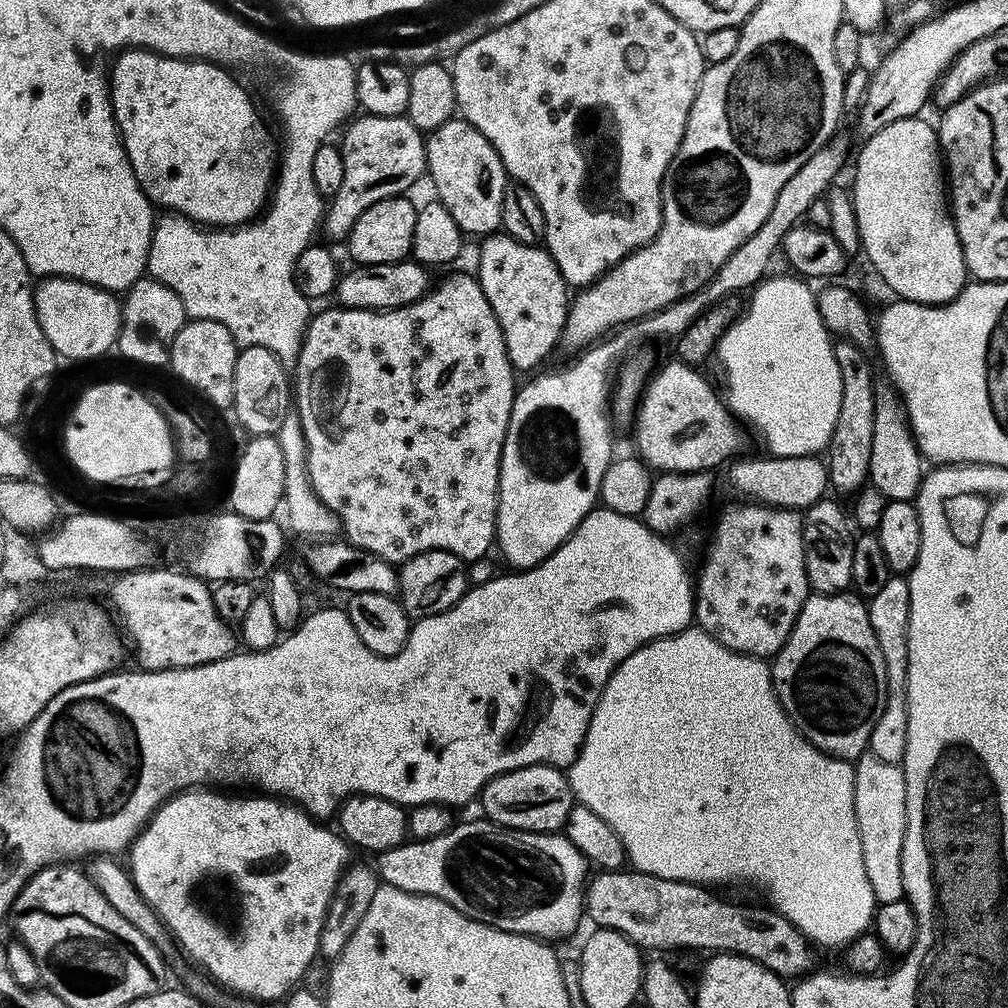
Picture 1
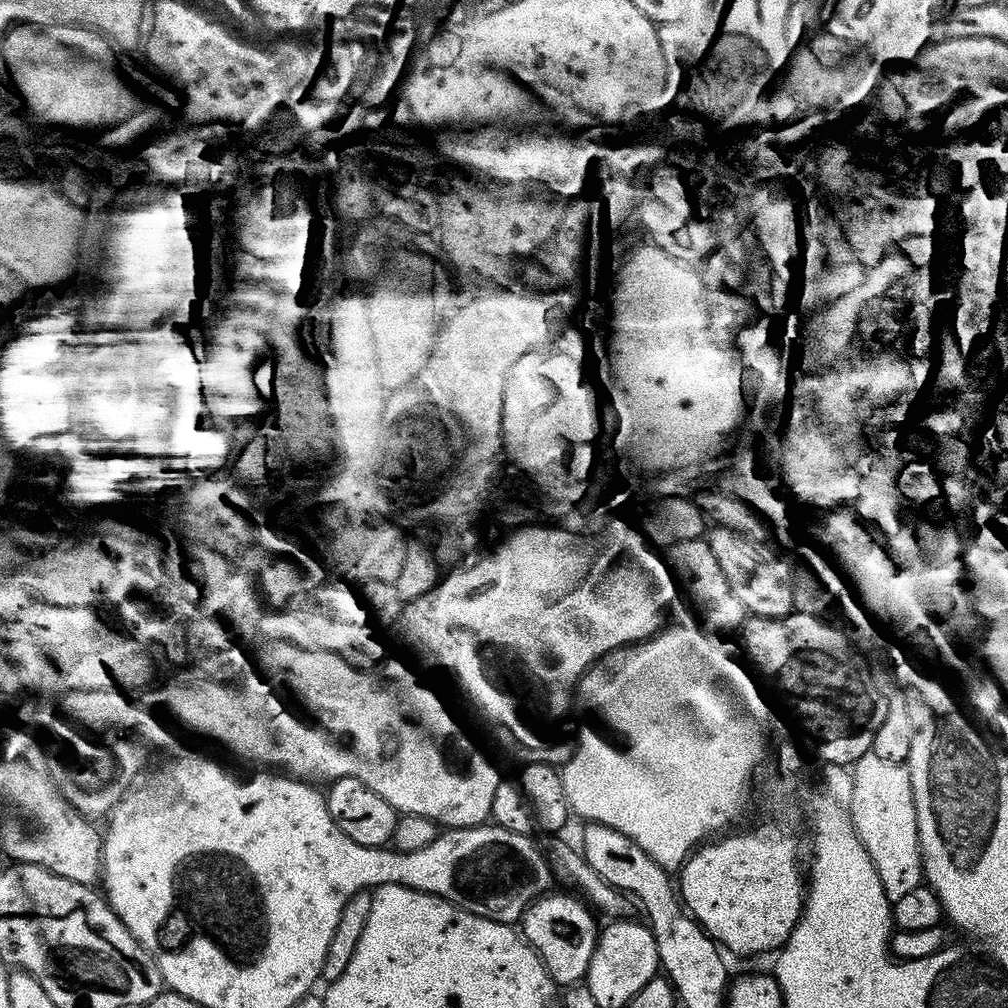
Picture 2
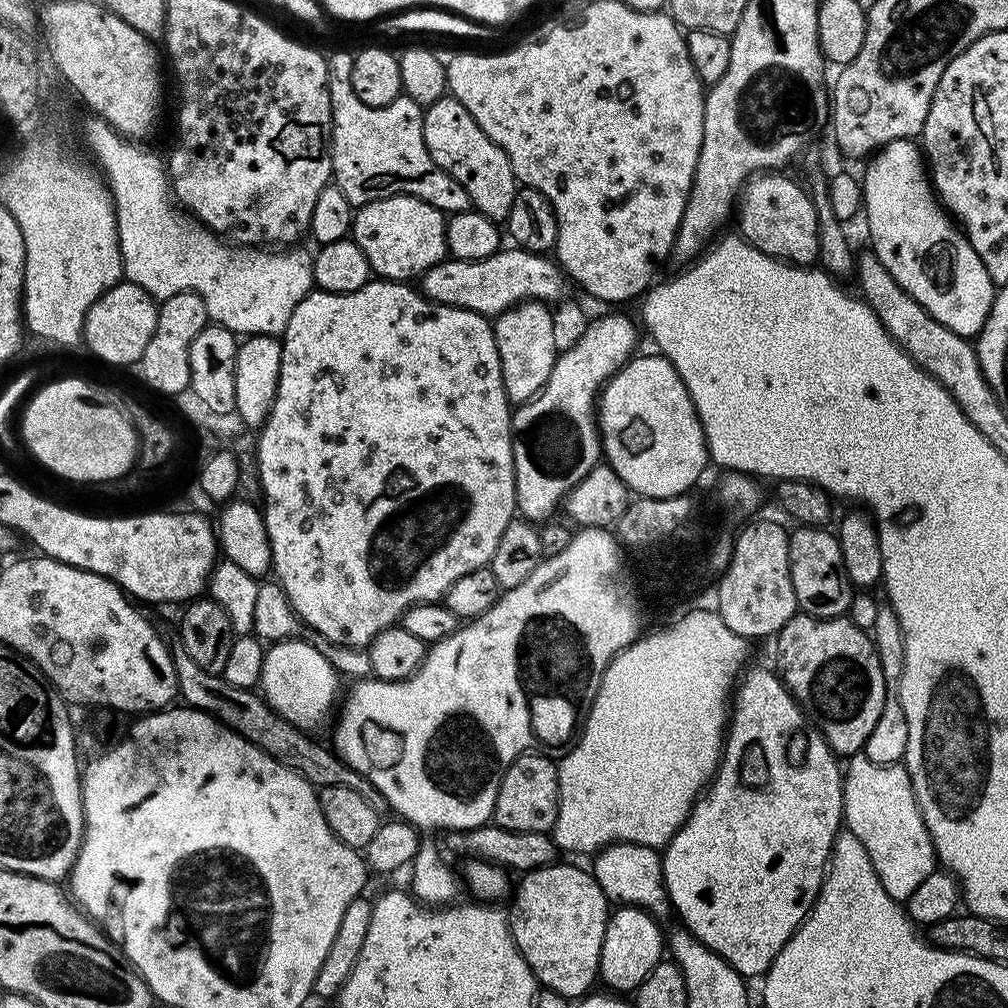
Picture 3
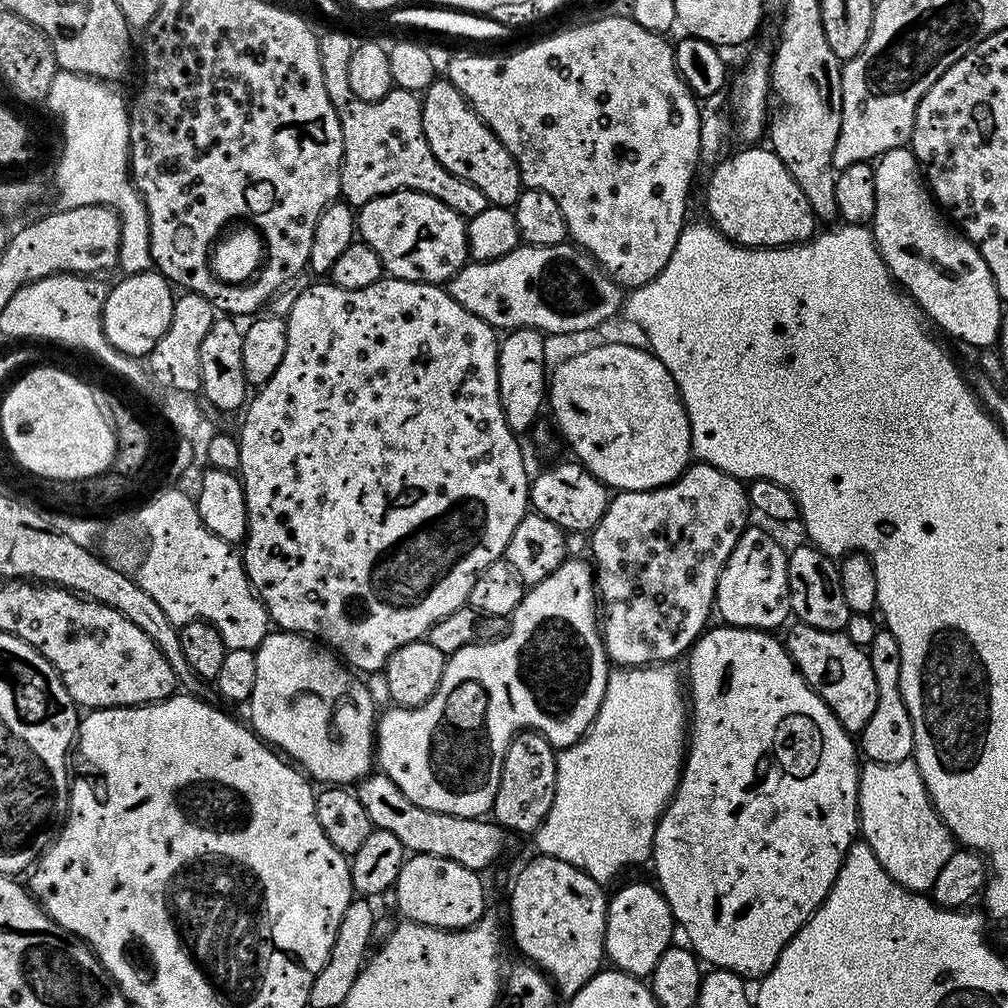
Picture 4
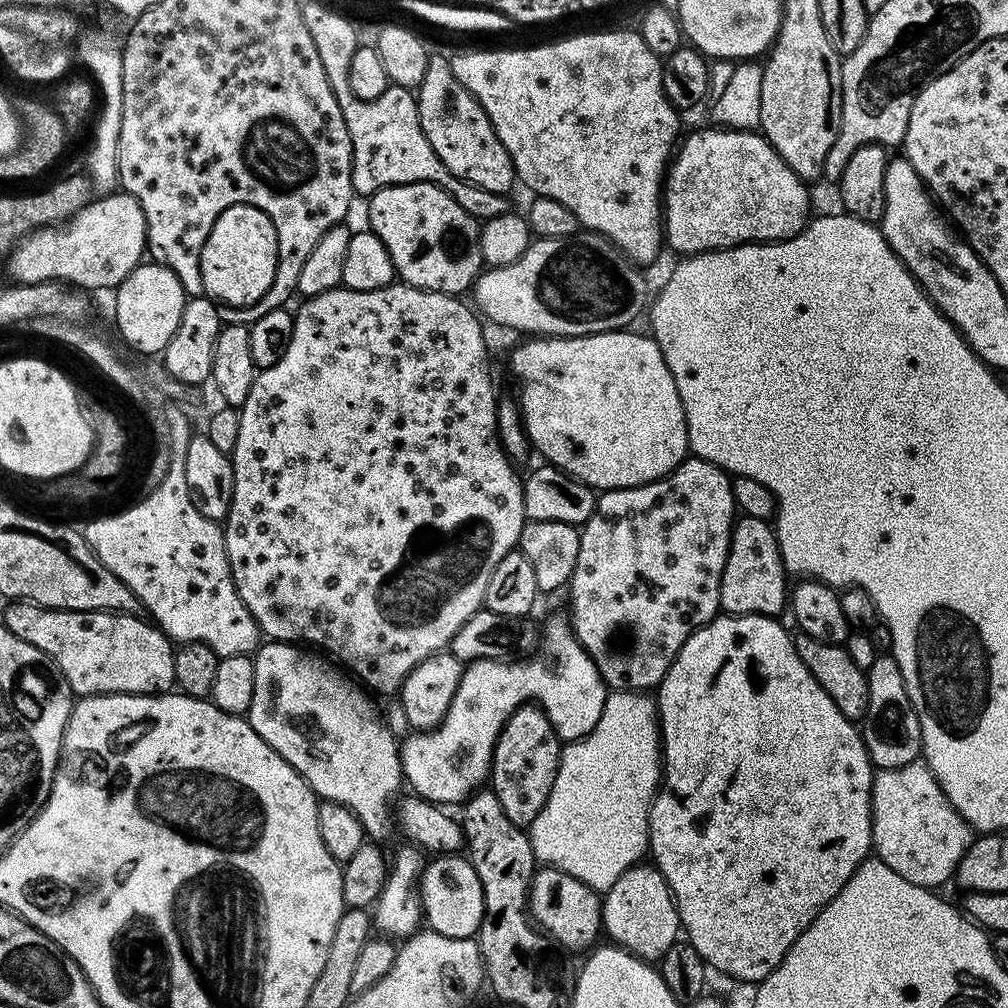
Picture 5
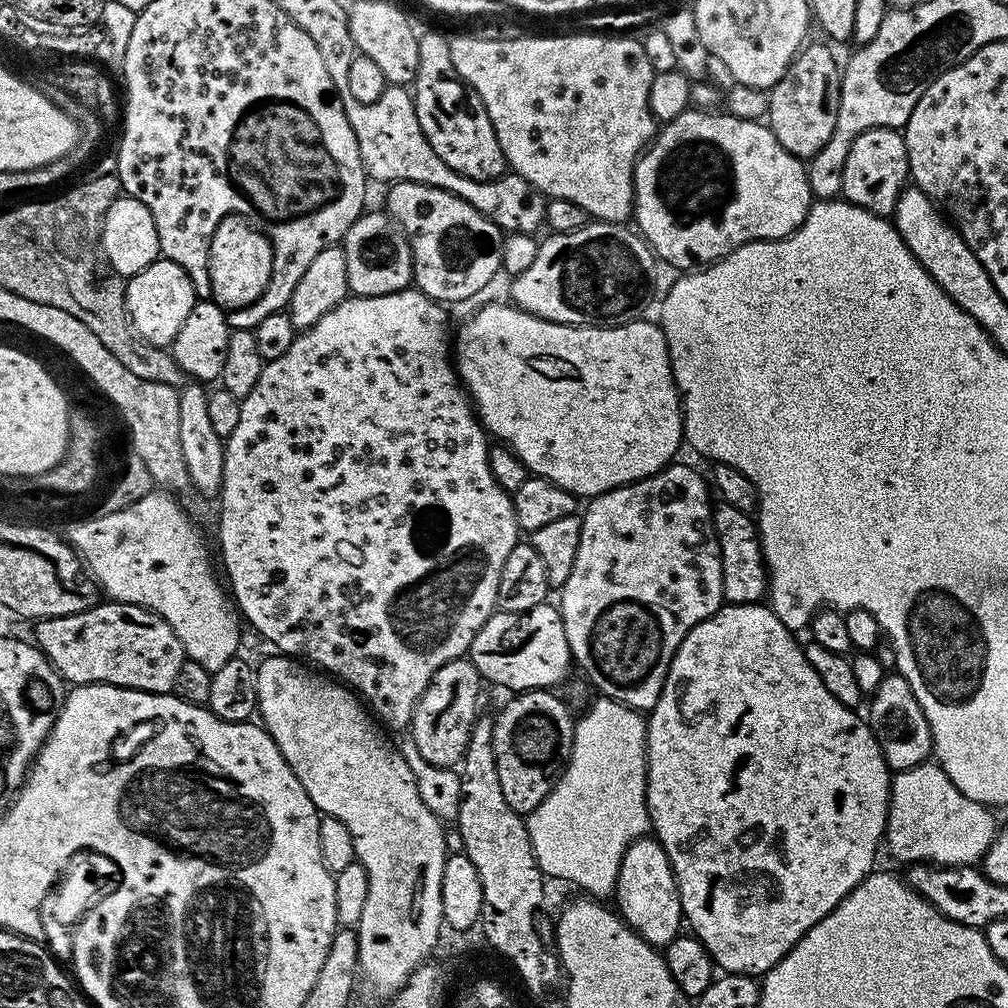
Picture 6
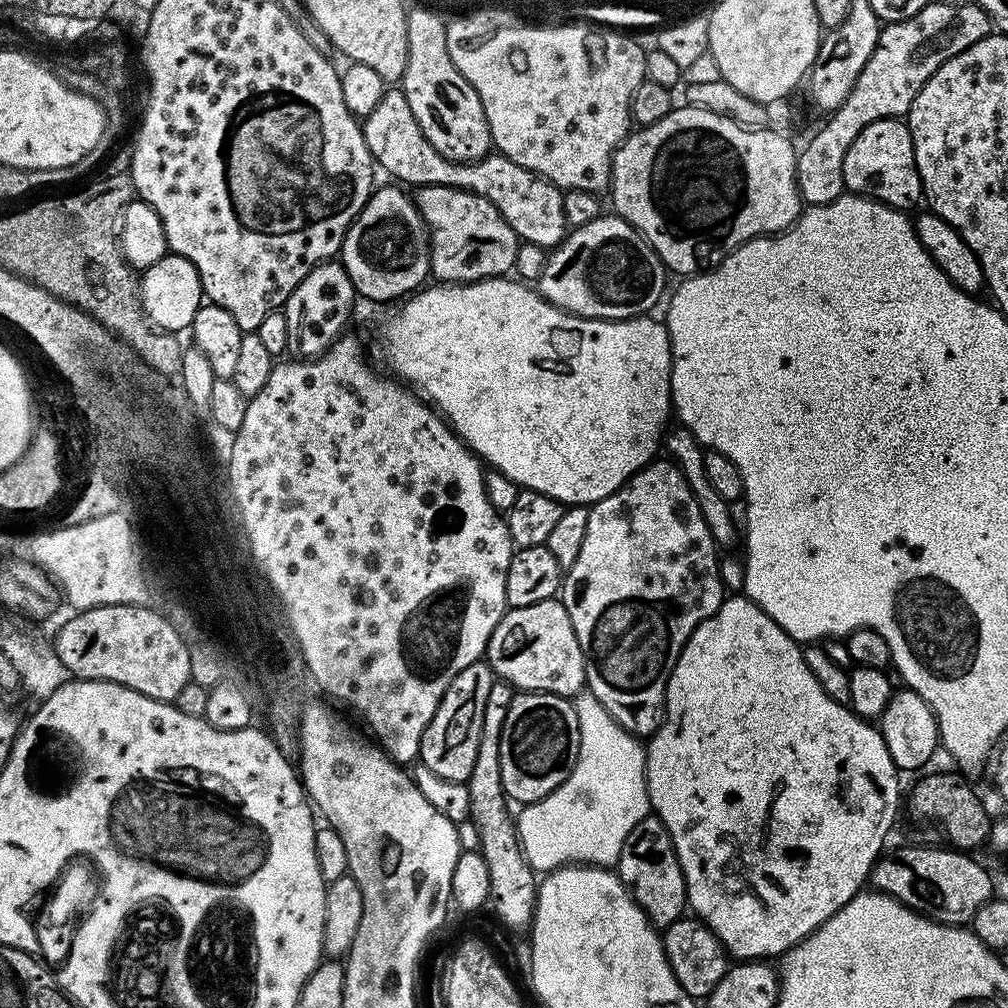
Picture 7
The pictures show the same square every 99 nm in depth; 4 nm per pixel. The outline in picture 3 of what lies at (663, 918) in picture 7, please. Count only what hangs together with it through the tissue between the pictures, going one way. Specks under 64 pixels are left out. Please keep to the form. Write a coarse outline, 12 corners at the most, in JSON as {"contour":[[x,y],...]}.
{"contour":[[620,906],[602,939],[599,983],[635,993],[666,952],[651,913]]}

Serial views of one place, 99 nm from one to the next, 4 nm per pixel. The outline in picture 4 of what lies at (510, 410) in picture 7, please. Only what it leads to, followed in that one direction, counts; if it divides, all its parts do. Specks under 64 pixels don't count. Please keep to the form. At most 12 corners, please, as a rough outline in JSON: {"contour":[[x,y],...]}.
{"contour":[[647,347],[553,367],[555,431],[609,489],[693,459],[680,389]]}

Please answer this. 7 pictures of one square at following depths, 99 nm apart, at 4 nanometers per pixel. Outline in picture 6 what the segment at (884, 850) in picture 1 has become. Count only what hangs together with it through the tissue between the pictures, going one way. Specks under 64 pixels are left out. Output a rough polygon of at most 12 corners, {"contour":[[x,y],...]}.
{"contour":[[939,764],[892,776],[886,848],[979,865],[998,831]]}

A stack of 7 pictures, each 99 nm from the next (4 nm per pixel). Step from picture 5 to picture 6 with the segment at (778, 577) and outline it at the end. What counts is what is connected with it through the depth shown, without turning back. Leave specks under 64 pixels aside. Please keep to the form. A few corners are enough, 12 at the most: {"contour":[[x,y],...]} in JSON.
{"contour":[[720,502],[712,525],[725,601],[761,603],[768,568],[757,521]]}

